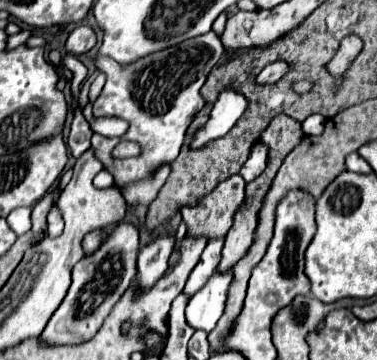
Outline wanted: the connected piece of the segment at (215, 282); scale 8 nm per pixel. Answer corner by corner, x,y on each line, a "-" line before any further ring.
233,267
227,271
215,271
209,281
191,297
187,305
187,323
195,329
211,333
225,311
229,285
233,281

